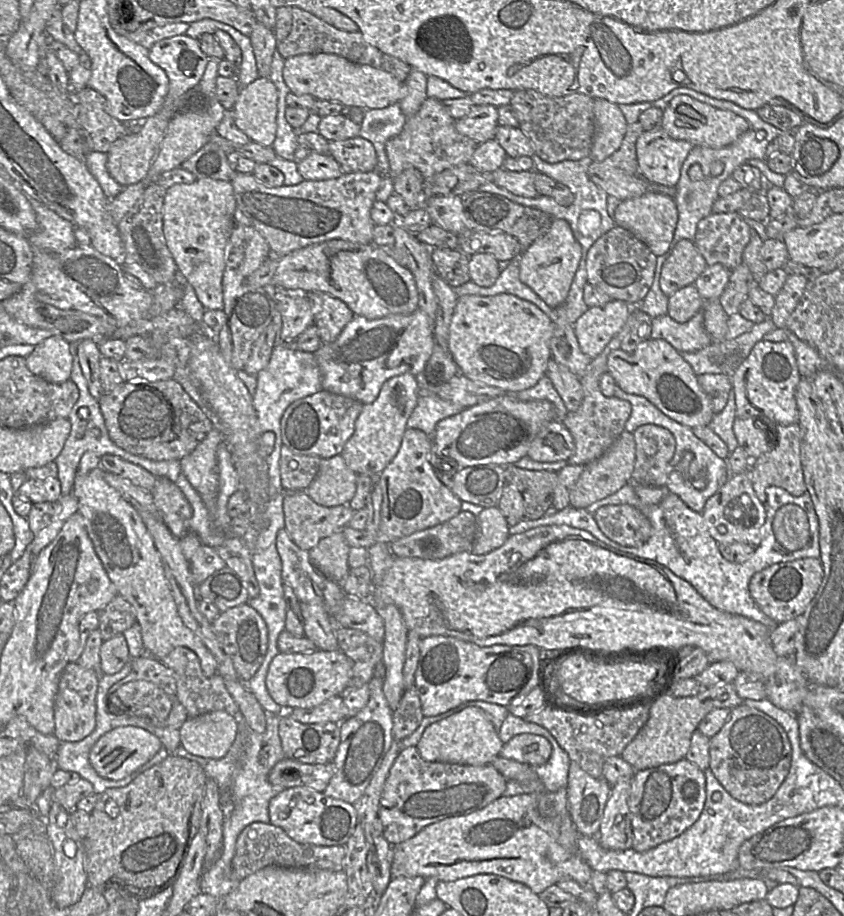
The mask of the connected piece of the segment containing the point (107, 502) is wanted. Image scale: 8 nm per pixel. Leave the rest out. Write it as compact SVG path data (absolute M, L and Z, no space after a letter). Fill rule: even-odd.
M97 467L86 475L76 474L71 492L78 500L78 513L85 521L89 538L108 577L116 586L118 595L126 599L134 609L136 622L141 626L142 641L146 652L163 659L176 647L186 647L199 658L206 676L217 674L217 660L205 644L183 623L178 614L169 581L167 580L160 554L147 526L137 510L104 478L104 470Z

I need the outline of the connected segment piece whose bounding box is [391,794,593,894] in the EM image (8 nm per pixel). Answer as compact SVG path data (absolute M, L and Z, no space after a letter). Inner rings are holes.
M536 794L501 796L482 809L432 823L410 839L392 845L392 877L435 877L440 882L453 882L478 874L493 874L520 882L541 894L550 886L568 879L591 888L592 871L579 853L570 853L558 843L557 825L540 813Z

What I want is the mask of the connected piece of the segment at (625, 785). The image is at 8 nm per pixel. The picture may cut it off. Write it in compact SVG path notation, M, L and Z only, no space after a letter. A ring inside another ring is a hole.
M620 778L611 787L598 832L600 844L611 850L632 848L633 832L628 806L631 778Z

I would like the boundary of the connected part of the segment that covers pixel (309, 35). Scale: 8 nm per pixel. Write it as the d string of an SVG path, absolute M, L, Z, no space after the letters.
M291 7L291 11L291 31L282 42L278 43L277 46L277 50L283 58L288 59L301 54L337 54L351 62L370 65L387 71L403 82L408 78L412 69L409 64L397 57L382 52L377 47L366 42L360 31L349 32L338 29L314 14L298 7Z

